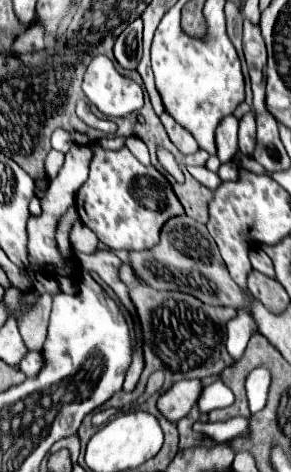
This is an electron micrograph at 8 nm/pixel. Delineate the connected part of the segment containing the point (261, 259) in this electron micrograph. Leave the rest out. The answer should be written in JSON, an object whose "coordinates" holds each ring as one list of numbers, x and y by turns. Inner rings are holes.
{"coordinates":[[251,252,249,258,251,258,251,264,253,264,255,270,271,278,275,277,273,262,271,262,271,258,267,254,263,254,263,252]]}

